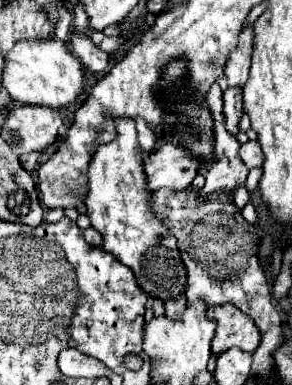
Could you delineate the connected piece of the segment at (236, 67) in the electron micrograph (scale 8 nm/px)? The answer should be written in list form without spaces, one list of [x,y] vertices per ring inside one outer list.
[[[245,24],[239,34],[239,44],[235,54],[229,56],[225,66],[225,76],[229,86],[243,86],[247,80],[249,64],[251,64],[251,48],[253,48],[253,24]]]

